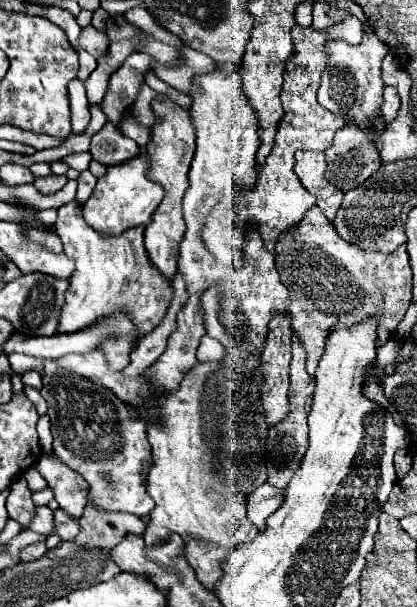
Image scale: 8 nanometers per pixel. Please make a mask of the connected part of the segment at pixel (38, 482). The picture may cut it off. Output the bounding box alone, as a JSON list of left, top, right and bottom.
[25,467,47,491]

